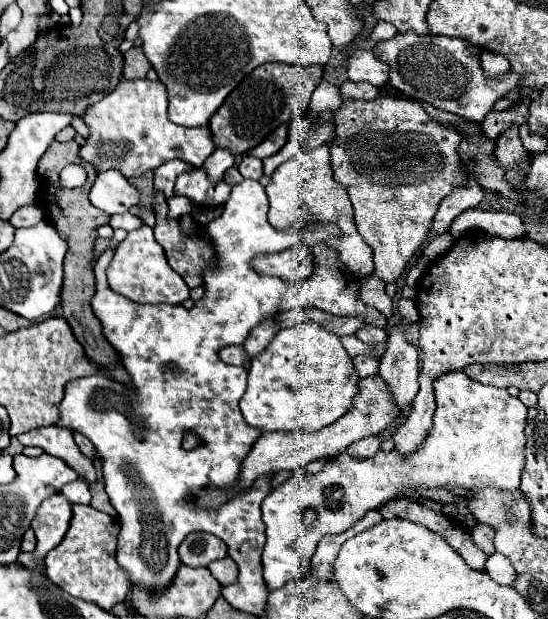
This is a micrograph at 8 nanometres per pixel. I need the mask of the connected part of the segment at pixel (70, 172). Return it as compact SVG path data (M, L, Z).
M69 165L61 171L59 175L59 183L64 188L80 187L85 183L87 179L87 173L81 165Z

